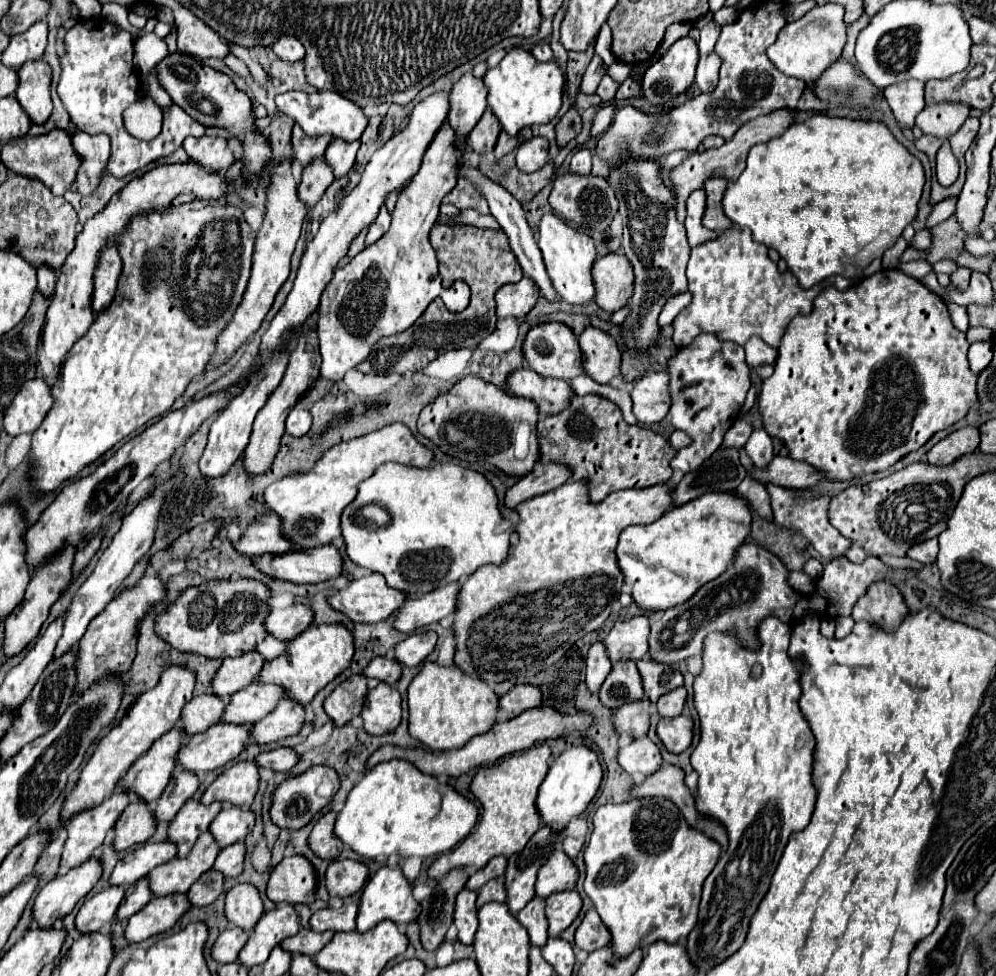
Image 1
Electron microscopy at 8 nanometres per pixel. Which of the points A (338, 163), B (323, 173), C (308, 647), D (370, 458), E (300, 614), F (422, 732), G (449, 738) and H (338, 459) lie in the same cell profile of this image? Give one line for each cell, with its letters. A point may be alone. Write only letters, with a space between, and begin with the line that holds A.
A
B
C
D H
E
F G

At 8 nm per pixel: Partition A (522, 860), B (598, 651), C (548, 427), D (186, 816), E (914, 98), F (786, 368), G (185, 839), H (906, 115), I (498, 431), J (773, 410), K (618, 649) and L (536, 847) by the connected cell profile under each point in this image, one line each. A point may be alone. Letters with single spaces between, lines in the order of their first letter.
A L
B
C
D G
E H
F J
I
K

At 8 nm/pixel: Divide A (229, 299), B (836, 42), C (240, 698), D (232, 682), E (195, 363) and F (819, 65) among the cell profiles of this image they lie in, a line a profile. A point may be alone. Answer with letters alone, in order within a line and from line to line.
A E
B F
C
D

